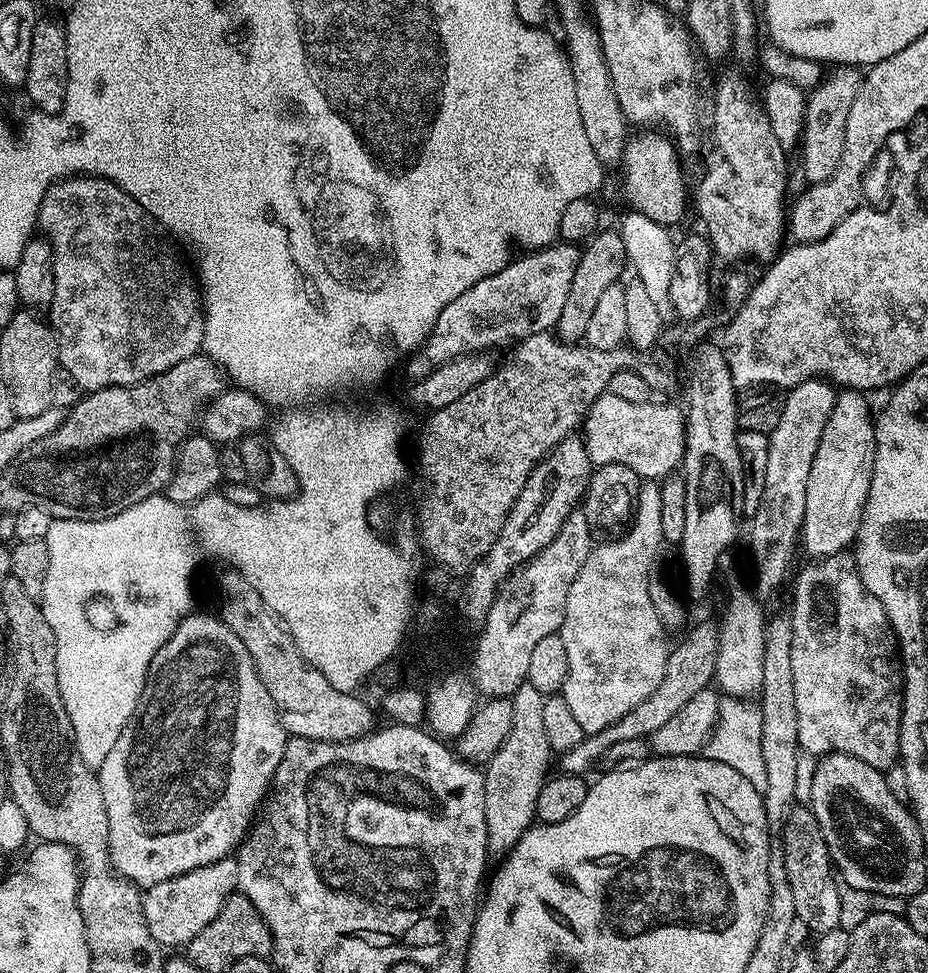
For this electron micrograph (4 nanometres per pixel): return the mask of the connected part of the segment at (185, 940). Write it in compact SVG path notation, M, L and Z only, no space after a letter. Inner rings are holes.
M232 858L178 874L178 878L166 878L166 882L158 882L143 893L146 926L150 926L150 934L165 949L171 950L179 944L186 946L218 918L218 910L222 910L226 898L235 891L236 862Z

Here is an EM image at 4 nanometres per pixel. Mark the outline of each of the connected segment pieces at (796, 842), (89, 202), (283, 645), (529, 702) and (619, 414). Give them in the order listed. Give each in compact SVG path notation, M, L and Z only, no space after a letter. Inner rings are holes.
M793 807L784 824L782 855L786 866L786 878L790 878L790 890L794 890L796 919L809 933L821 936L840 927L838 922L839 903L837 873L824 837L820 835L820 824L811 807Z
M65 176L56 181L46 190L46 194L40 203L38 213L39 231L46 237L52 246L52 269L54 270L54 302L50 309L50 323L52 331L56 334L56 346L58 349L59 367L70 372L71 377L78 382L78 386L88 392L97 392L99 388L113 388L114 386L126 386L148 380L151 376L162 374L170 370L170 366L178 366L178 362L197 355L201 351L204 342L204 325L206 317L202 303L202 289L188 272L184 272L184 264L172 253L170 245L164 241L165 233L162 231L155 218L139 204L126 190L119 188L114 182L110 182L101 176Z
M224 571L228 572L220 576L218 615L226 626L230 626L230 630L234 630L234 634L238 634L238 638L242 638L242 646L246 646L246 651L250 653L258 678L262 678L262 686L266 686L289 737L346 742L373 731L371 706L359 700L359 695L334 690L318 669L305 662L287 623L268 608L266 602L262 602L262 594L258 594L258 590L254 590L240 572Z
M527 682L512 695L513 724L505 741L486 761L483 769L489 853L509 852L536 820L538 790L542 790L544 781L550 775L548 763L554 760L550 742L546 742L545 722L542 718L544 698L544 694L534 690Z
M603 392L588 407L582 420L584 449L592 465L622 463L630 466L640 478L656 482L675 473L684 463L684 417L672 404L625 402L614 394Z

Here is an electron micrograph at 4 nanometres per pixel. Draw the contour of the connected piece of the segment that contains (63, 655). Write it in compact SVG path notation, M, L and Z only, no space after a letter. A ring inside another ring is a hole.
M167 495L151 496L134 506L124 508L105 520L57 520L53 519L50 530L43 540L50 550L50 566L46 570L46 586L38 601L41 610L46 614L46 622L50 622L50 630L54 630L56 643L56 669L58 670L58 690L62 694L62 702L66 706L66 714L70 714L70 726L78 746L78 754L94 770L106 762L106 754L110 754L114 742L118 742L118 734L122 734L122 726L134 714L140 701L144 685L148 682L148 667L158 654L158 650L174 634L174 630L184 621L192 608L192 552L188 549L188 524L184 521L181 505L169 500Z

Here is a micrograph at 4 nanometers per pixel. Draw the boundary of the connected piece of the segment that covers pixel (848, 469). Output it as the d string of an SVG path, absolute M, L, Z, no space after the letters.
M844 390L837 395L830 418L822 430L814 462L810 466L810 478L806 478L806 514L800 527L799 547L809 552L809 557L839 556L844 548L853 543L858 534L860 519L870 494L870 478L876 449L876 426L873 413L868 413L868 404L864 401L865 393L860 390Z

